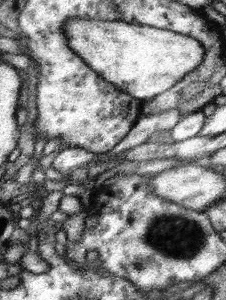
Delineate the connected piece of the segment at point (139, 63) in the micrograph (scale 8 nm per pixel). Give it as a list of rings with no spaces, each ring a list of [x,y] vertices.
[[[73,18],[65,22],[64,29],[67,45],[81,57],[82,62],[87,63],[105,81],[136,99],[153,98],[169,90],[185,74],[195,70],[205,56],[205,47],[196,38],[153,26],[129,24],[123,20],[111,22],[97,18]]]

